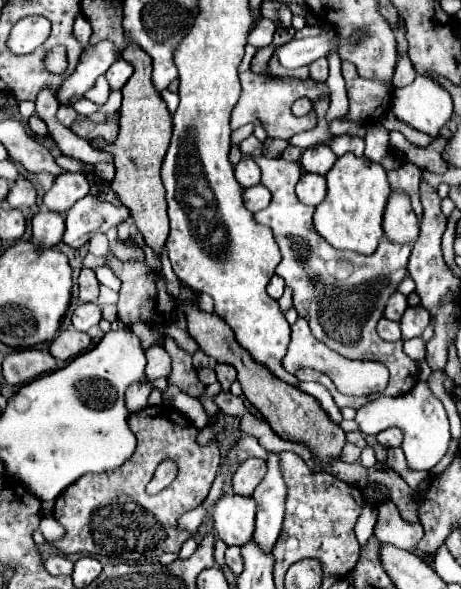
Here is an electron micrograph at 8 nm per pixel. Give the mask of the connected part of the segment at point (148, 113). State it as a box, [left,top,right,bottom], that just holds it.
[91,46,171,254]

